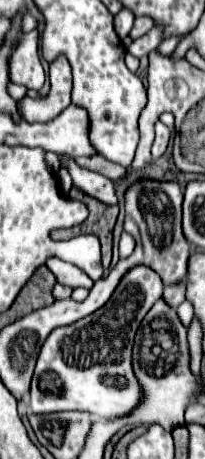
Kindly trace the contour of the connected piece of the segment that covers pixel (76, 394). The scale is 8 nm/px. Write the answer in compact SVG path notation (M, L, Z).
M133 267L117 285L109 303L95 313L49 333L41 345L33 381L31 409L33 413L55 411L87 411L95 419L109 419L129 413L139 399L139 385L133 377L131 349L133 337L157 299L161 299L163 283L149 267Z

